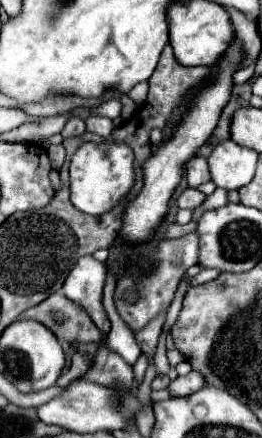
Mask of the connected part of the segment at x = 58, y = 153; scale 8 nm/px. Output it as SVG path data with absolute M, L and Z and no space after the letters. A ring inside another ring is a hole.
M51 145L49 149L47 149L47 153L49 153L49 159L51 159L51 163L53 163L53 169L61 169L61 165L63 165L63 159L65 159L65 149L63 149L63 145Z

